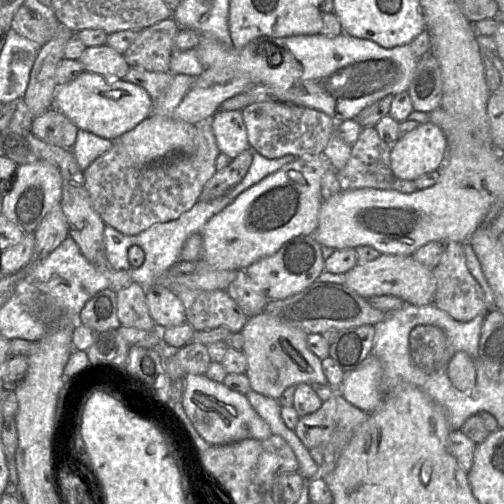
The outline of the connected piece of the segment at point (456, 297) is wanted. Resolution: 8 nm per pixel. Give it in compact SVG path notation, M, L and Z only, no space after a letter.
M445 241L439 264L432 270L436 279L433 304L458 321L470 321L480 313L487 313L484 292L466 265L464 242Z

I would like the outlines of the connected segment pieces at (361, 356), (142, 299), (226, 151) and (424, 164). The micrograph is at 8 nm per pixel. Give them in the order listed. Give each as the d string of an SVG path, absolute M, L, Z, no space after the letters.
M364 324L342 329L330 345L329 356L346 372L356 369L372 353L375 327Z
M132 282L129 286L117 289L117 315L121 325L141 330L154 330L156 325L150 316L146 288Z
M219 110L212 117L212 129L221 154L234 159L250 149L247 129L240 110Z
M425 122L391 147L390 163L395 178L416 180L440 169L447 157L447 140L437 125Z

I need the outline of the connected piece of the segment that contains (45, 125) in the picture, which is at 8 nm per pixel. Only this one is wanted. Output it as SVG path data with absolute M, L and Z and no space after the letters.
M54 108L33 119L32 134L48 144L72 150L78 128L62 113Z

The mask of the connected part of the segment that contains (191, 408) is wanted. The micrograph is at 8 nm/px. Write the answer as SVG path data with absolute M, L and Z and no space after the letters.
M205 374L186 375L182 405L194 428L210 444L223 445L243 439L264 440L273 435L245 395L230 390L223 382L210 380Z

